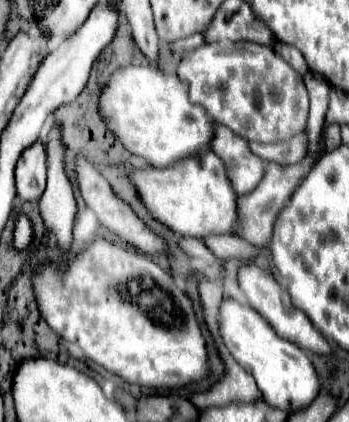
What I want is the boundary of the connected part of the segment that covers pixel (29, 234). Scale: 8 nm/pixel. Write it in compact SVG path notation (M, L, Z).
M16 212L14 216L14 250L24 252L34 242L34 226L26 212Z

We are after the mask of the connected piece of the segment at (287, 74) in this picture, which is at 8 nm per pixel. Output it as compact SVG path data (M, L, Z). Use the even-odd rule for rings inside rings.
M222 40L218 44L204 44L192 52L186 52L176 74L190 86L190 102L206 108L216 124L230 126L238 136L254 142L284 142L306 128L310 96L304 78L274 52L274 48L250 42Z

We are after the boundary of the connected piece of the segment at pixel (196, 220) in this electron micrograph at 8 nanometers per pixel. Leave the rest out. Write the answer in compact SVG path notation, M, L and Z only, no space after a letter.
M212 150L184 158L168 168L136 170L132 182L144 206L180 236L204 238L210 234L234 234L240 224L238 194L226 176L226 164Z

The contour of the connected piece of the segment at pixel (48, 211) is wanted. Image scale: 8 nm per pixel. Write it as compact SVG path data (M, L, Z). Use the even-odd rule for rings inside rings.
M58 122L50 124L46 138L48 138L48 186L38 200L40 216L44 220L46 230L56 236L60 252L66 254L72 246L72 224L74 224L74 216L76 216L76 200L74 200L74 194L72 194L72 184L70 184L70 180L66 176L66 170L64 170L66 148L64 148L64 142L62 142L62 130L60 130Z

